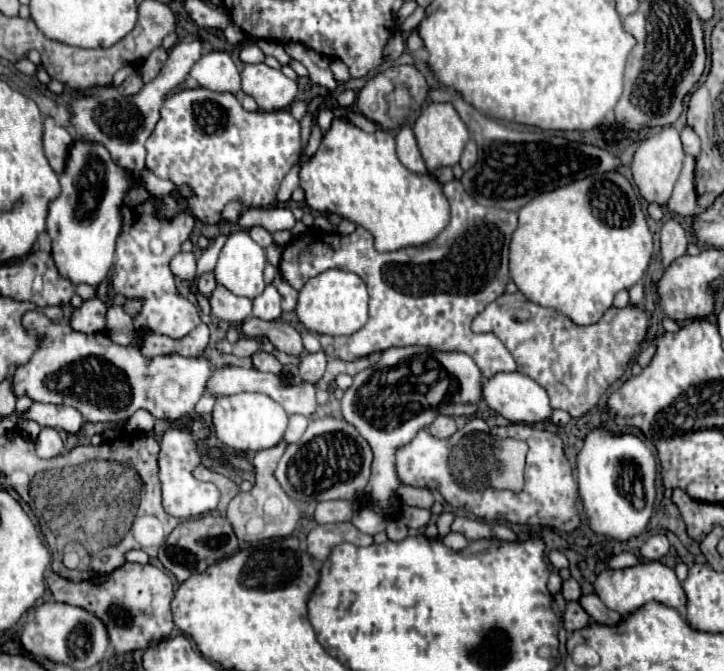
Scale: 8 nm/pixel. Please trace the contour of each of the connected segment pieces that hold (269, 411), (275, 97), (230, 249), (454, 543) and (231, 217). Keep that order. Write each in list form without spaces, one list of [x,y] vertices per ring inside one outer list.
[[[242,392],[234,396],[222,396],[216,398],[214,410],[212,410],[212,426],[216,438],[238,452],[258,452],[264,448],[276,446],[276,442],[282,440],[284,430],[288,426],[288,414],[286,410],[268,398],[266,394],[252,394],[252,392]]]
[[[246,64],[242,70],[242,90],[258,102],[260,110],[282,110],[294,102],[298,84],[266,64]]]
[[[246,230],[228,236],[216,264],[216,282],[226,286],[232,294],[254,300],[266,288],[264,284],[264,250],[250,238]]]
[[[450,532],[448,536],[442,538],[442,544],[448,546],[450,550],[456,550],[456,552],[462,552],[466,546],[468,546],[468,540],[462,536],[462,534],[456,534],[456,532]]]
[[[230,202],[230,204],[224,208],[222,218],[224,218],[226,222],[236,224],[236,222],[238,222],[238,218],[240,218],[240,214],[242,214],[242,204],[240,204],[240,202]]]

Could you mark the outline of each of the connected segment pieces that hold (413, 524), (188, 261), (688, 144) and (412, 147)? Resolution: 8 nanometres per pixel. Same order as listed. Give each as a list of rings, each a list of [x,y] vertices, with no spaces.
[[[406,508],[404,510],[404,516],[402,516],[402,522],[412,530],[412,532],[416,532],[416,530],[422,530],[426,524],[428,524],[428,520],[430,520],[430,512],[428,510],[424,510],[424,508]]]
[[[178,252],[170,262],[170,270],[174,276],[190,282],[196,274],[196,256],[192,252]]]
[[[686,126],[682,132],[680,132],[680,138],[682,138],[682,144],[684,144],[684,150],[686,150],[686,154],[690,154],[690,156],[698,156],[698,152],[700,152],[700,138],[698,138],[698,134],[690,128],[690,126]]]
[[[404,126],[402,130],[398,130],[396,134],[396,154],[398,154],[398,160],[414,174],[428,174],[426,170],[426,164],[420,156],[420,150],[416,146],[416,138],[412,134],[412,128],[410,126]]]

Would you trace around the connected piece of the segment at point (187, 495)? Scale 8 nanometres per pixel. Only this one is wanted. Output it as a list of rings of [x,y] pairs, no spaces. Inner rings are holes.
[[[194,420],[194,422],[190,422],[188,428],[184,428],[184,430],[168,430],[164,434],[164,438],[162,438],[160,458],[158,458],[160,482],[162,482],[162,506],[170,516],[176,516],[176,518],[202,516],[206,512],[212,512],[219,504],[218,486],[214,486],[214,484],[210,484],[206,480],[200,480],[196,476],[190,476],[192,470],[200,464],[200,458],[202,458],[200,444],[196,444],[196,442],[200,438],[206,438],[206,436],[208,436],[208,430],[206,430],[204,422]]]

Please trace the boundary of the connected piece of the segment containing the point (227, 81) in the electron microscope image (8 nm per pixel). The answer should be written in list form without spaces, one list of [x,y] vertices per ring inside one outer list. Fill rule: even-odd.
[[[228,52],[204,54],[190,70],[190,76],[200,86],[216,92],[230,92],[234,96],[240,92],[240,72]]]

